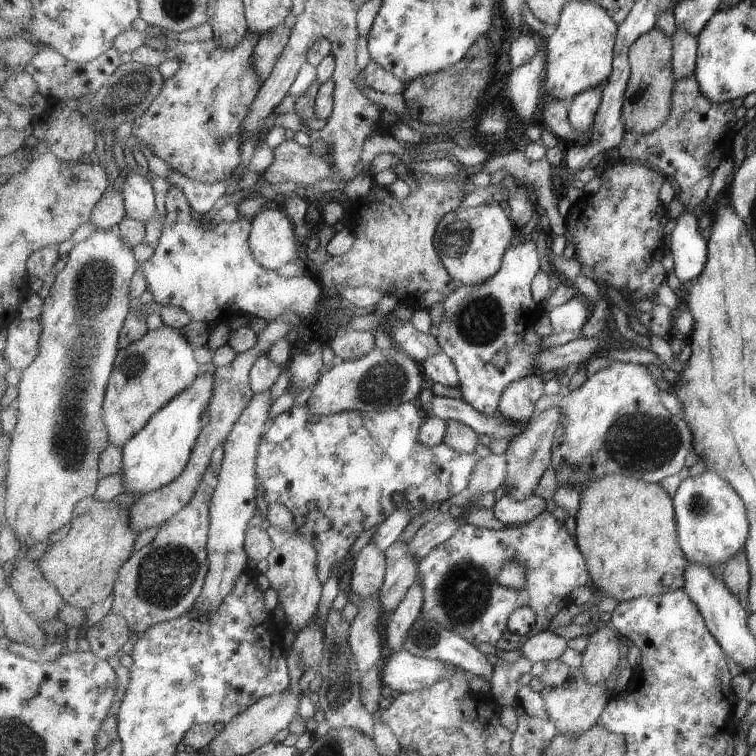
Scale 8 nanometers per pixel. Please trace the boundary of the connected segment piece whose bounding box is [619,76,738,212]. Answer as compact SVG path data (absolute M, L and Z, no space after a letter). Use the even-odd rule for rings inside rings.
M694 76L682 79L674 87L670 120L651 135L626 132L619 146L620 156L643 163L665 177L675 179L680 187L680 203L685 212L692 212L707 201L707 192L713 184L713 174L719 164L732 158L733 139L738 133L735 128L737 121L733 104L713 103L703 96Z

